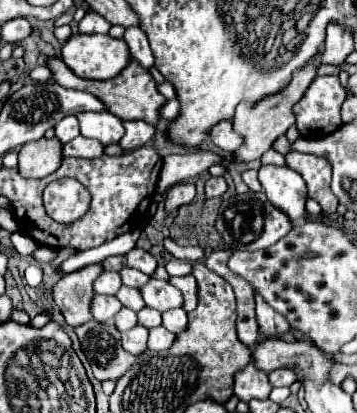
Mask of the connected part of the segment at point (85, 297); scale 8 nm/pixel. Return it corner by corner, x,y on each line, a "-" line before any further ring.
101,264
85,266
77,272
65,274
53,288
53,300
61,308
65,322
69,326
81,326
89,322
91,316
91,300
95,296
93,292
93,280
103,272

